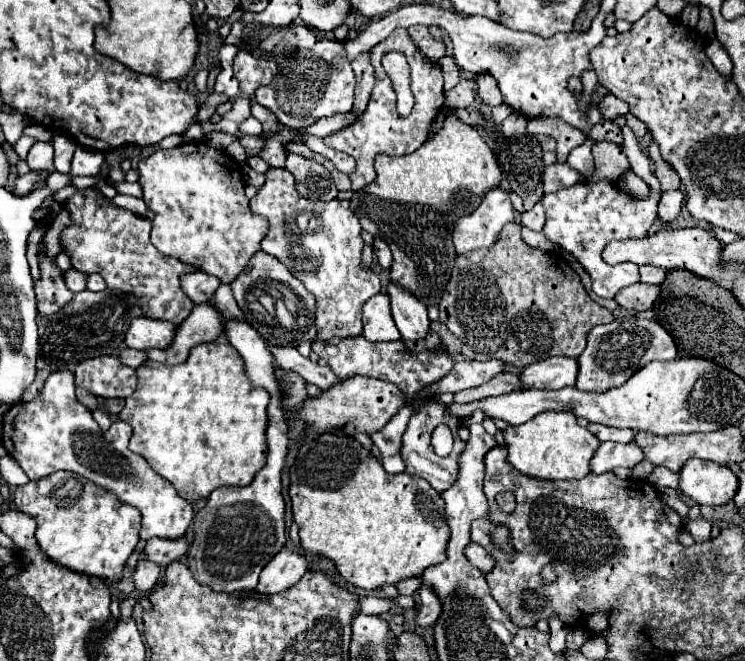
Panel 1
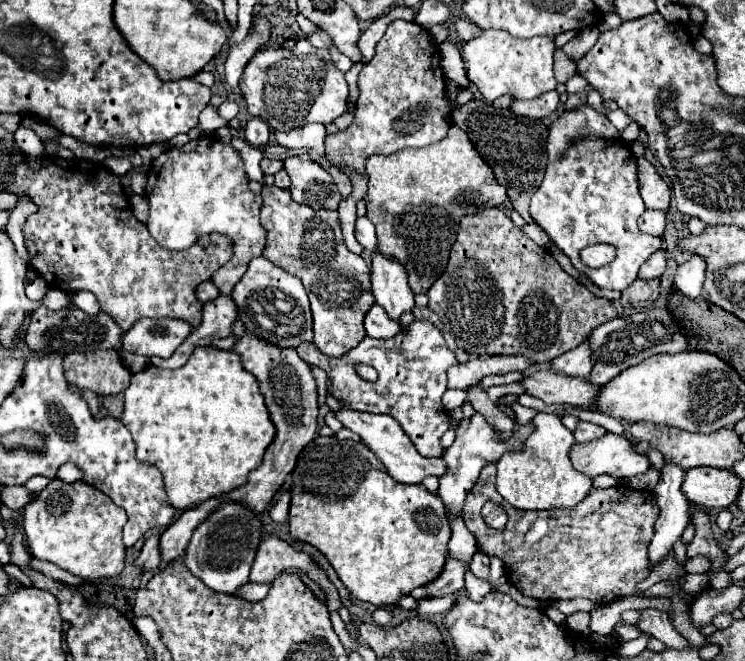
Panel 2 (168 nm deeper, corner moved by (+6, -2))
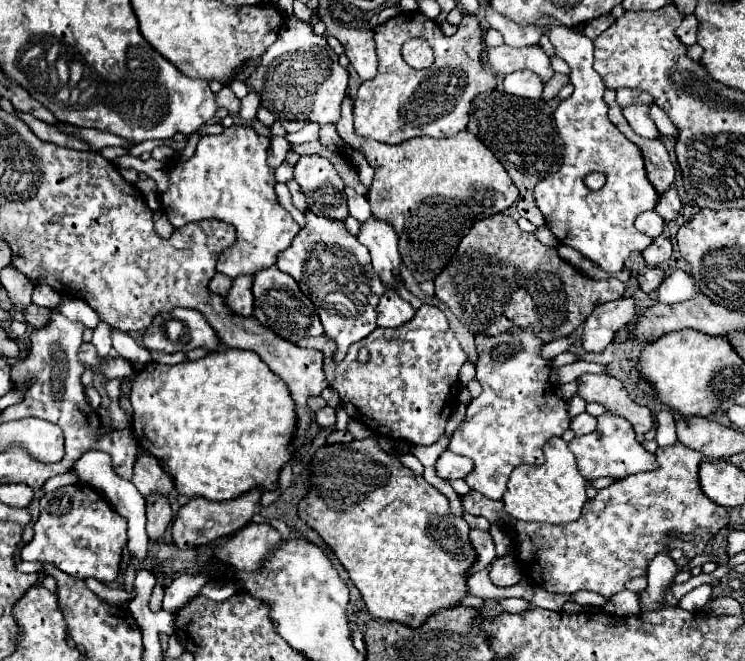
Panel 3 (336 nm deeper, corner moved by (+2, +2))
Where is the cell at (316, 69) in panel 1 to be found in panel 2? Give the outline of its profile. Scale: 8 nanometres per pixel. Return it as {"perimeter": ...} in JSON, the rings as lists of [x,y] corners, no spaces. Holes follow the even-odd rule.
{"perimeter":[[[299,38],[291,50],[273,44],[271,48],[257,52],[243,70],[241,92],[251,116],[265,120],[273,130],[289,132],[309,122],[329,124],[339,118],[347,108],[349,86],[345,74],[337,70],[327,50],[315,48],[309,40]]]}

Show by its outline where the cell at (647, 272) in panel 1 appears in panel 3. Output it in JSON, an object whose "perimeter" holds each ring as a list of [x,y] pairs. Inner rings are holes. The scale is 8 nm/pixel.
{"perimeter":[[[659,236],[651,242],[651,246],[647,246],[647,250],[643,250],[643,256],[645,256],[645,262],[649,266],[659,266],[663,262],[669,260],[671,256],[671,242],[669,238],[665,236]]]}

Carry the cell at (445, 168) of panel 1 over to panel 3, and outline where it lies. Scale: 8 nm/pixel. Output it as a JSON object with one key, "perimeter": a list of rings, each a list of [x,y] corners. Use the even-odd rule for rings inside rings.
{"perimeter":[[[347,96],[343,100],[341,120],[335,124],[337,134],[351,148],[365,152],[371,168],[375,170],[369,192],[371,212],[395,226],[401,258],[417,282],[435,280],[455,254],[461,238],[477,220],[505,212],[519,198],[519,190],[503,164],[467,130],[449,138],[419,136],[389,146],[357,136],[351,126],[351,118],[353,104]]]}

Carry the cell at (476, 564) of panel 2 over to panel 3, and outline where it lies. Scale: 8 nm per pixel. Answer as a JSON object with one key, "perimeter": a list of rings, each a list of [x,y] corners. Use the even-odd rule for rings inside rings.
{"perimeter":[[[511,554],[493,560],[493,568],[491,568],[489,576],[495,586],[513,586],[521,580],[521,572],[517,570],[515,558]]]}

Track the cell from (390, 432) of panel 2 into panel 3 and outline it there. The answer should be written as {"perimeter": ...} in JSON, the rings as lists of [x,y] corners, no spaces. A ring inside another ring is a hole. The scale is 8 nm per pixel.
{"perimeter":[[[445,450],[439,456],[435,470],[437,470],[437,476],[443,480],[457,480],[457,478],[465,478],[473,470],[473,462],[465,456],[457,456],[457,454]]]}

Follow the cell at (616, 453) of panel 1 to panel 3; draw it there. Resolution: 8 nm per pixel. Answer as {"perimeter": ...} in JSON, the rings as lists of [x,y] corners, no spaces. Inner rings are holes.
{"perimeter":[[[605,412],[603,416],[597,418],[597,428],[591,434],[575,436],[569,442],[569,448],[573,450],[573,454],[577,458],[577,468],[585,480],[595,480],[601,476],[607,476],[613,480],[623,480],[625,476],[659,468],[655,456],[649,454],[635,440],[635,430],[629,424],[629,420],[625,420],[621,416],[613,416],[611,412]]]}

